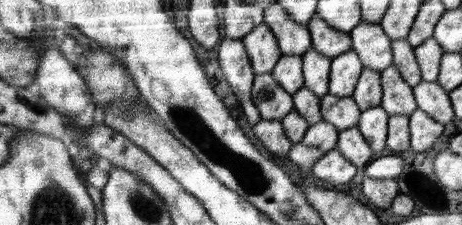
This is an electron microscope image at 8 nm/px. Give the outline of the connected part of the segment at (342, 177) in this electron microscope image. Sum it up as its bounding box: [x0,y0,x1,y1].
[312,148,358,185]

